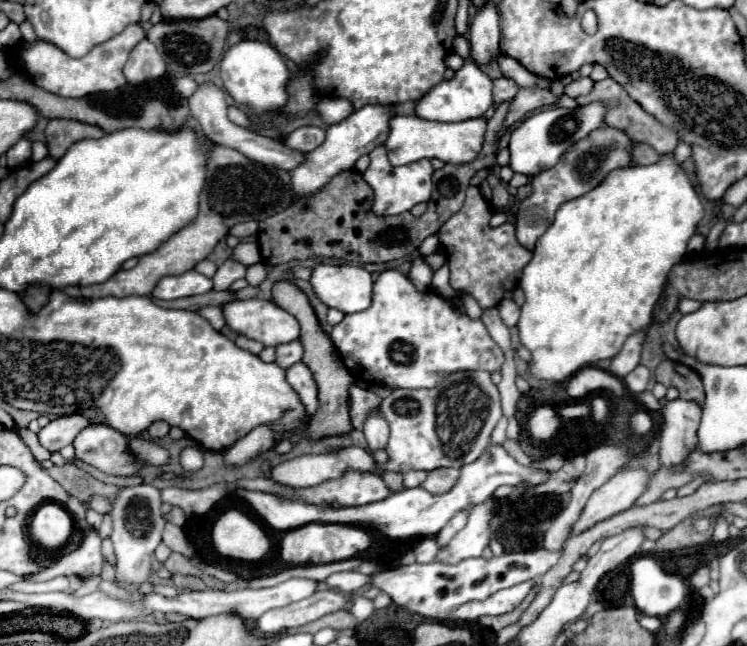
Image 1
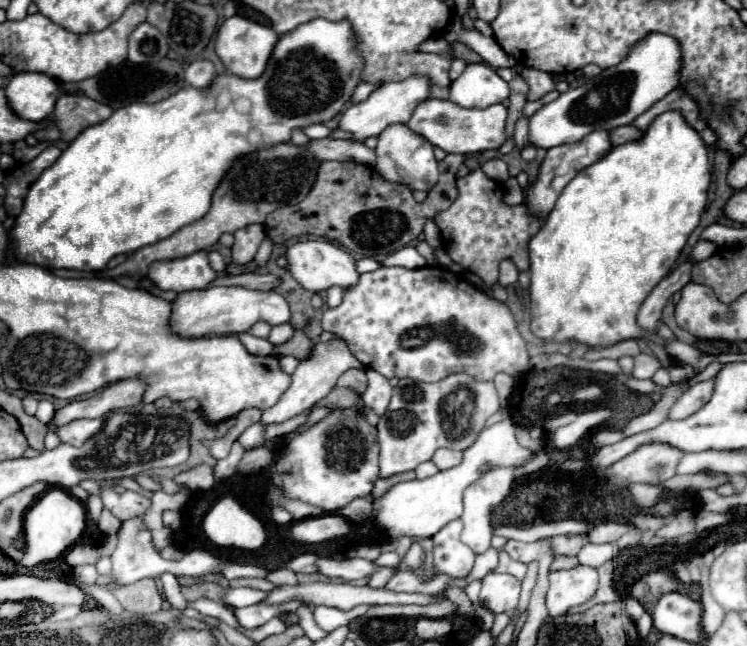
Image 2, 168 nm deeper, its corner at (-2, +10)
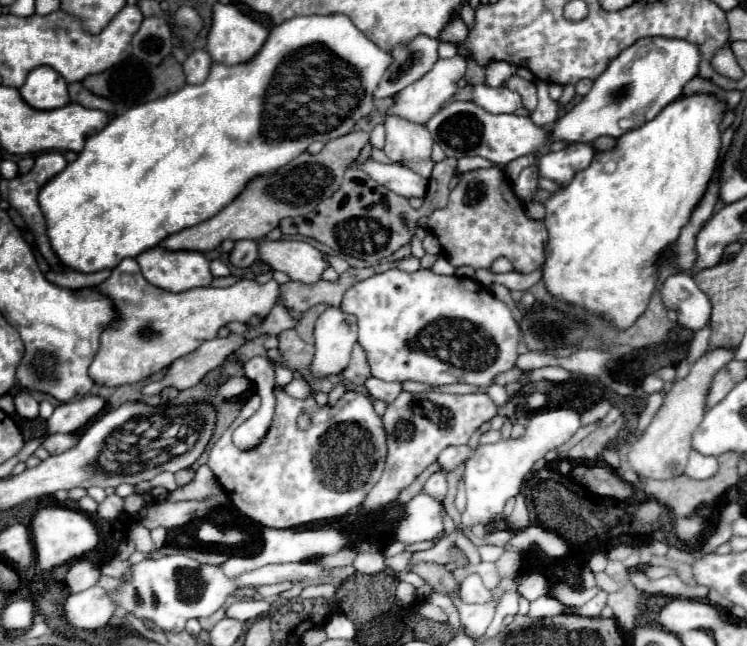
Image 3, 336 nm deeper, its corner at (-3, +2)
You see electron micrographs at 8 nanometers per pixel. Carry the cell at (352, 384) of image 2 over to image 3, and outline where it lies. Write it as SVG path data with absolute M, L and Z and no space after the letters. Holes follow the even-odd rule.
M354 345L352 349L352 359L350 359L350 365L344 369L344 379L348 383L354 383L354 385L364 385L364 381L370 377L370 367L368 367L368 361L366 361L366 353L362 349L362 345Z

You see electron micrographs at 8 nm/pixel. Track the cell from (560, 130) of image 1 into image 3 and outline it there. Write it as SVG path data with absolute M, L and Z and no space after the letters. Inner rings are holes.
M650 37L636 41L608 65L590 93L556 121L552 137L568 143L592 143L600 135L620 137L630 129L642 127L682 95L684 85L698 75L700 59L698 45L684 39Z

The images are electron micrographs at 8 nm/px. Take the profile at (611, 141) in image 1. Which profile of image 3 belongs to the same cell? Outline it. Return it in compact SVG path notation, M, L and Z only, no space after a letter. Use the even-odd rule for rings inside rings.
M570 143L562 151L552 151L538 157L538 171L542 177L568 185L576 171L586 169L594 157L594 149L588 143Z

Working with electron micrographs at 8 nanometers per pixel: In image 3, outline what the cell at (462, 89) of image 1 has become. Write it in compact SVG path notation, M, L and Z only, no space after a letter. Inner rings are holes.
M474 85L472 101L484 107L490 113L514 113L522 107L522 97L508 87L488 87L488 85Z

